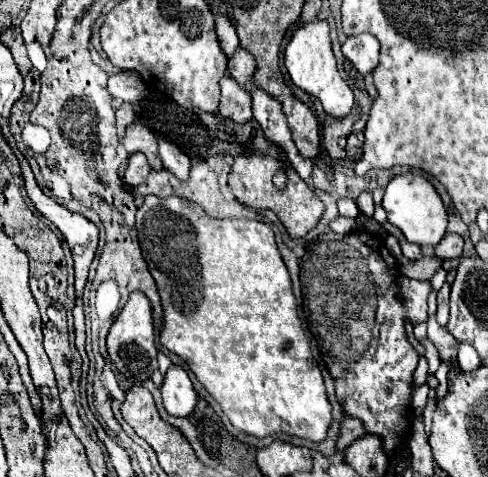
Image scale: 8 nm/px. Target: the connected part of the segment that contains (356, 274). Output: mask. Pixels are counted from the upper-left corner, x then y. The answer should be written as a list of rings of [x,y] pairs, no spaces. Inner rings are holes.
[[[334,231],[320,235],[306,247],[304,257],[300,259],[300,283],[304,309],[310,313],[306,315],[308,329],[316,339],[322,361],[334,379],[336,397],[342,403],[344,413],[360,419],[366,433],[378,435],[382,449],[388,457],[392,457],[394,449],[402,443],[408,431],[408,407],[414,385],[412,375],[418,365],[418,353],[406,339],[404,317],[410,317],[414,323],[426,321],[426,299],[428,291],[432,289],[430,283],[400,277],[394,259],[382,257],[368,243],[362,243],[356,233],[336,235]],[[398,293],[402,293],[404,301],[396,299]]]

